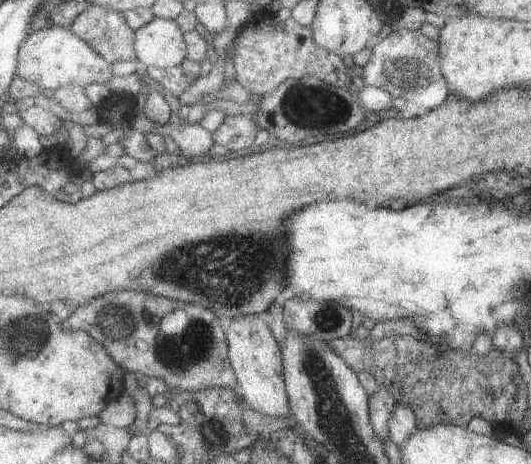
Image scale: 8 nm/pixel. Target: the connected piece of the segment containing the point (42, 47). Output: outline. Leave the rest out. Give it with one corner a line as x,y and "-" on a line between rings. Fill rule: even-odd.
50,27
29,34
21,46
17,76
38,84
42,90
57,91
68,85
108,84
116,75
112,64
70,27

